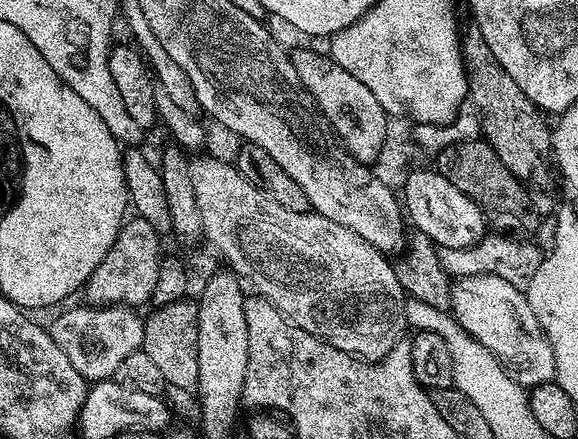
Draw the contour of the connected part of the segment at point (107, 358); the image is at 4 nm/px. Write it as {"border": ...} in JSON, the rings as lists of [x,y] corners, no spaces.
{"border":[[[122,304],[83,307],[62,313],[50,324],[54,342],[68,355],[85,381],[95,382],[115,377],[118,366],[122,366],[130,354],[143,349],[145,317],[139,316],[135,307]]]}

